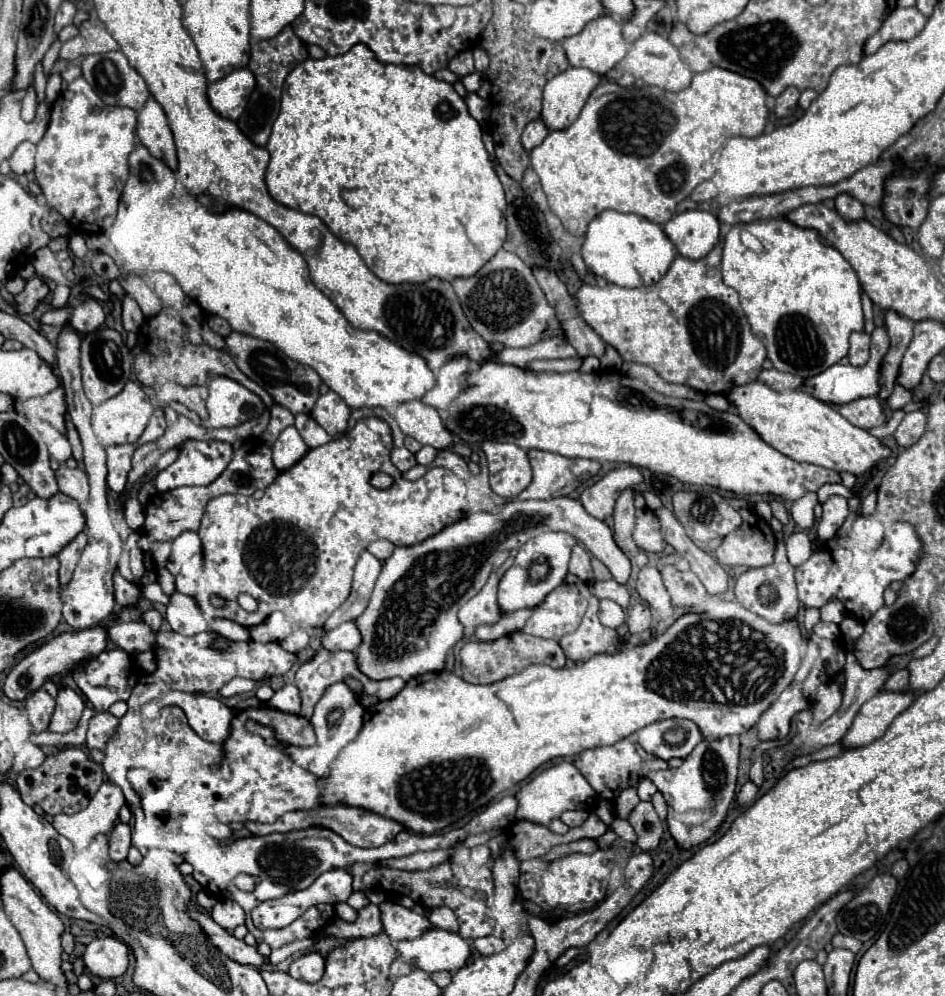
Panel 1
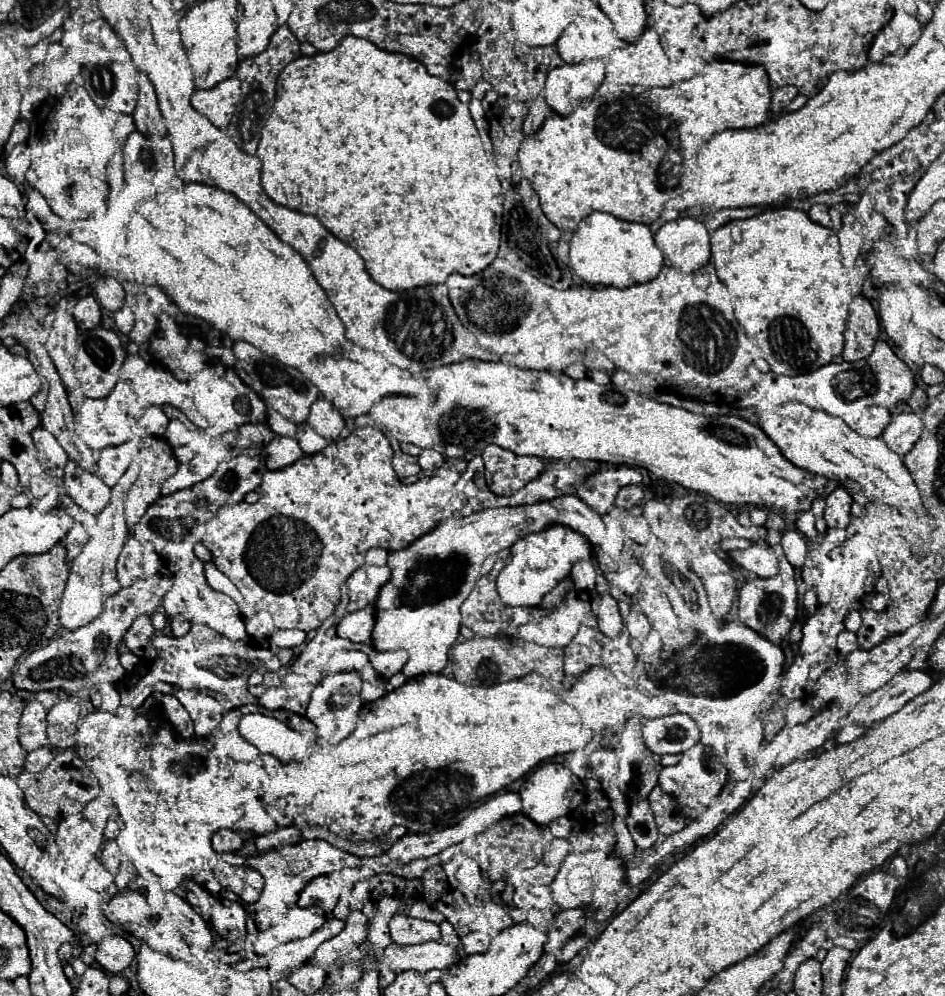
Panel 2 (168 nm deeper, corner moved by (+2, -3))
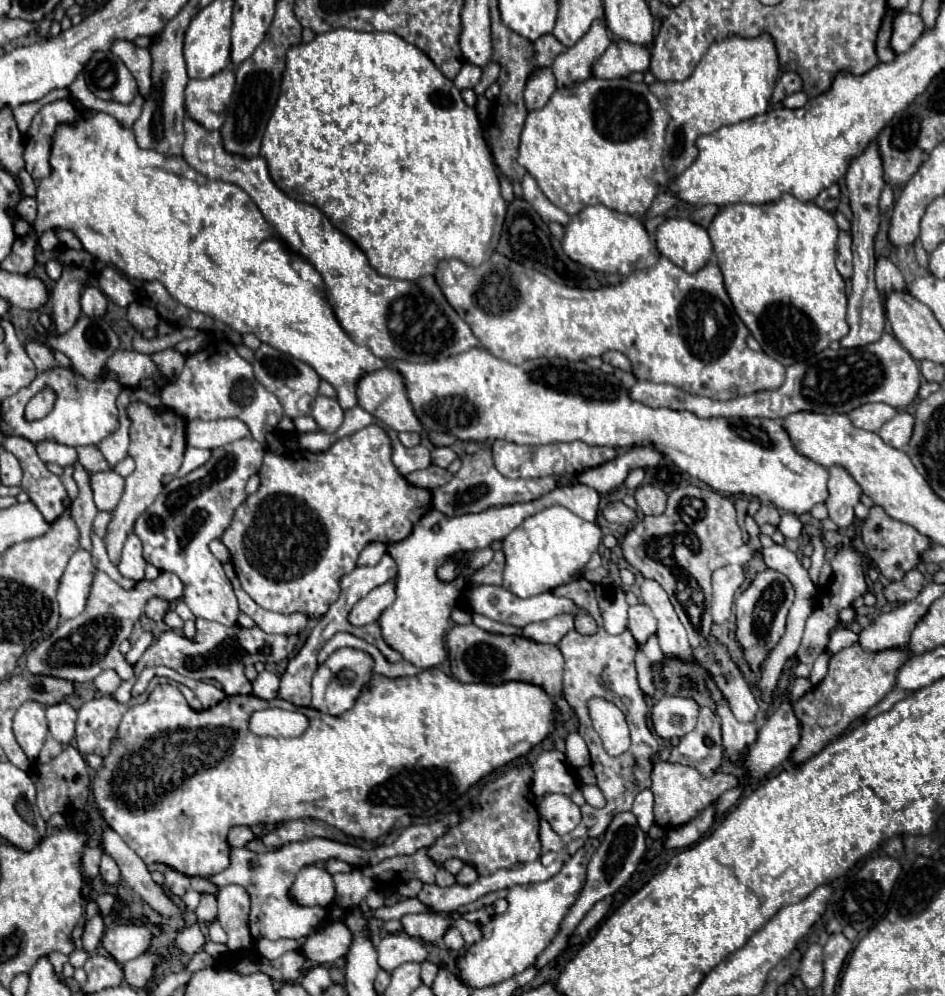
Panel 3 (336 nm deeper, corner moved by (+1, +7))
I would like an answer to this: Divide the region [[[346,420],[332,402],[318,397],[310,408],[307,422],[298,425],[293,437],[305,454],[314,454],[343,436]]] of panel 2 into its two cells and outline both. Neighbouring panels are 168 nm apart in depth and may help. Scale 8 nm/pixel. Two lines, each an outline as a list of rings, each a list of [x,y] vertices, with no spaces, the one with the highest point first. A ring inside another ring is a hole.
[[[318,397],[310,408],[307,424],[320,436],[334,441],[343,436],[346,420],[332,402]]]
[[[307,422],[298,425],[297,432],[293,437],[298,441],[305,454],[314,454],[314,452],[323,450],[331,442],[328,438],[317,434]]]

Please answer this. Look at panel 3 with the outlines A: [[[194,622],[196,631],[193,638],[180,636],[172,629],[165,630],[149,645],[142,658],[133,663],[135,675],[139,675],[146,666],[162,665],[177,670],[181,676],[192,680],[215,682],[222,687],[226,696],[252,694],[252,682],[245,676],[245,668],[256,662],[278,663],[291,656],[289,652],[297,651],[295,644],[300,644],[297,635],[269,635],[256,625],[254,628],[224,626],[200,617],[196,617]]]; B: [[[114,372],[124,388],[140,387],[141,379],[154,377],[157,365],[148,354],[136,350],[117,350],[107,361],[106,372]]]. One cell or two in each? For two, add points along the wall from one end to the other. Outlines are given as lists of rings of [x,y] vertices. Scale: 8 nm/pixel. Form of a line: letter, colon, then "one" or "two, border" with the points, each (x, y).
A: one
B: one

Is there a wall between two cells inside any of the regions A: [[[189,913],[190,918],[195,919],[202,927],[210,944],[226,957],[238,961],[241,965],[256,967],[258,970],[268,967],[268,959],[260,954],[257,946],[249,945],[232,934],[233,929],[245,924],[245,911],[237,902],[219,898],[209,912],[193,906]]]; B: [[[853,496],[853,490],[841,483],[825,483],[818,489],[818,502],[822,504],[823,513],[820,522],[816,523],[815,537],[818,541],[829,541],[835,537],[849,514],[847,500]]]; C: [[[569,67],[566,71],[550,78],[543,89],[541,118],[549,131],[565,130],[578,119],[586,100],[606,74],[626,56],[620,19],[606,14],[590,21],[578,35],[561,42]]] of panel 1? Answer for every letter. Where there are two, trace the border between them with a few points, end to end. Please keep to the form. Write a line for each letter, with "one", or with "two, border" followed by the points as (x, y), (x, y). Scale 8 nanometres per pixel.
A: two, border (207, 913), (221, 926), (231, 932)
B: two, border (846, 500), (840, 494), (834, 494), (823, 504)
C: two, border (569, 66), (587, 67), (604, 77)

